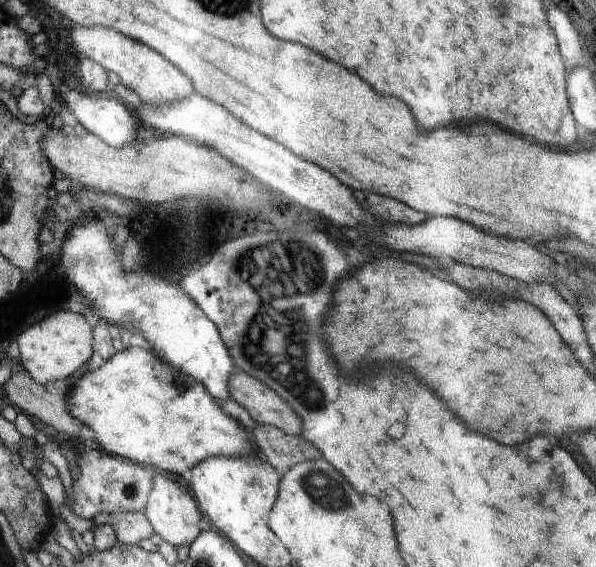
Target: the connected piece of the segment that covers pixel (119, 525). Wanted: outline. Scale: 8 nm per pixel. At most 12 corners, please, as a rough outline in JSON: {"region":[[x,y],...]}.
{"region":[[101,513],[94,526],[111,526],[117,543],[137,546],[154,534],[144,513]]}

